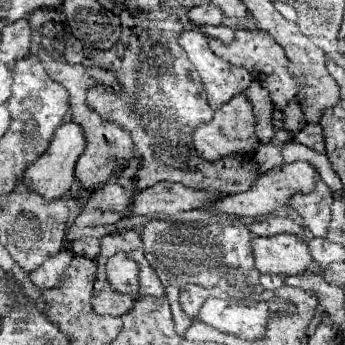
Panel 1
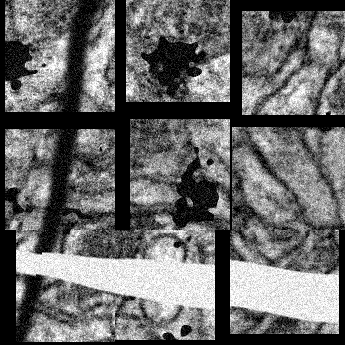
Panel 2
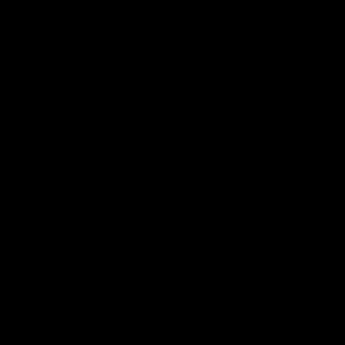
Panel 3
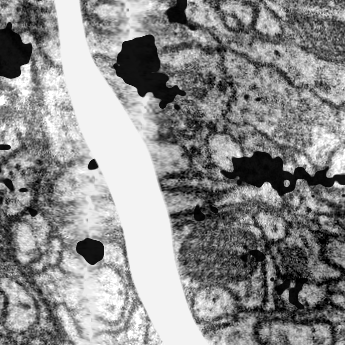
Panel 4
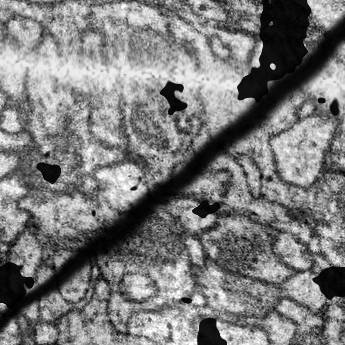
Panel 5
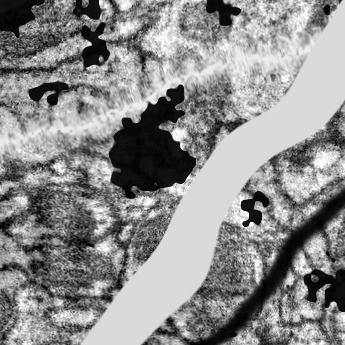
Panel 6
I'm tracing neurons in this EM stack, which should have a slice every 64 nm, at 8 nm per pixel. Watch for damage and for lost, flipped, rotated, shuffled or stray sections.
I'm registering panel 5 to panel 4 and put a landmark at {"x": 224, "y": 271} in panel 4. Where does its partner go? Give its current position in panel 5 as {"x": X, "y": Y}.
{"x": 143, "y": 257}

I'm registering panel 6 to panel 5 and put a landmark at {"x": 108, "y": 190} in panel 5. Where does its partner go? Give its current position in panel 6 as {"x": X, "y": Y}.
{"x": 282, "y": 183}

